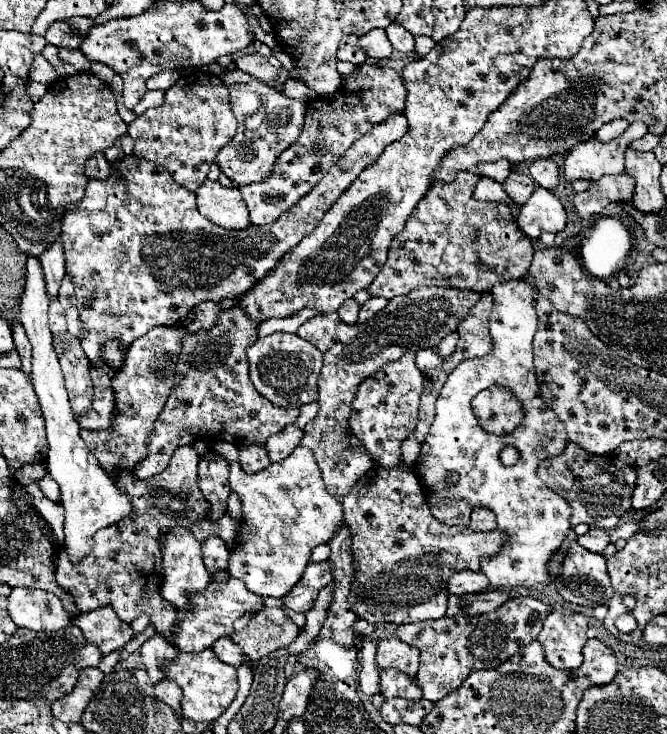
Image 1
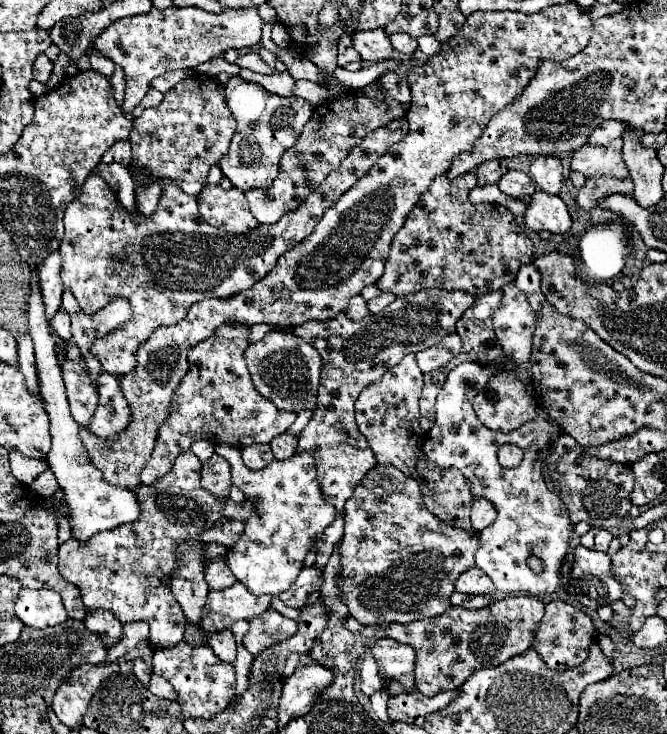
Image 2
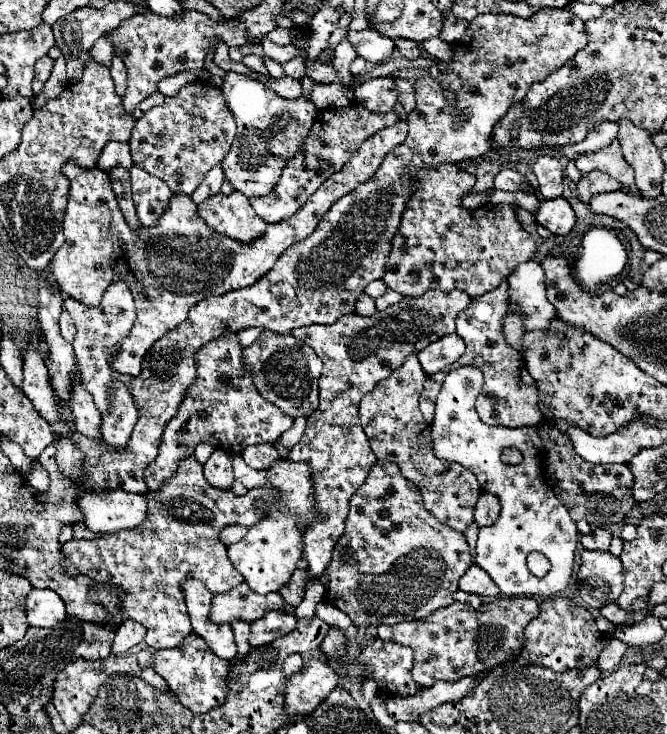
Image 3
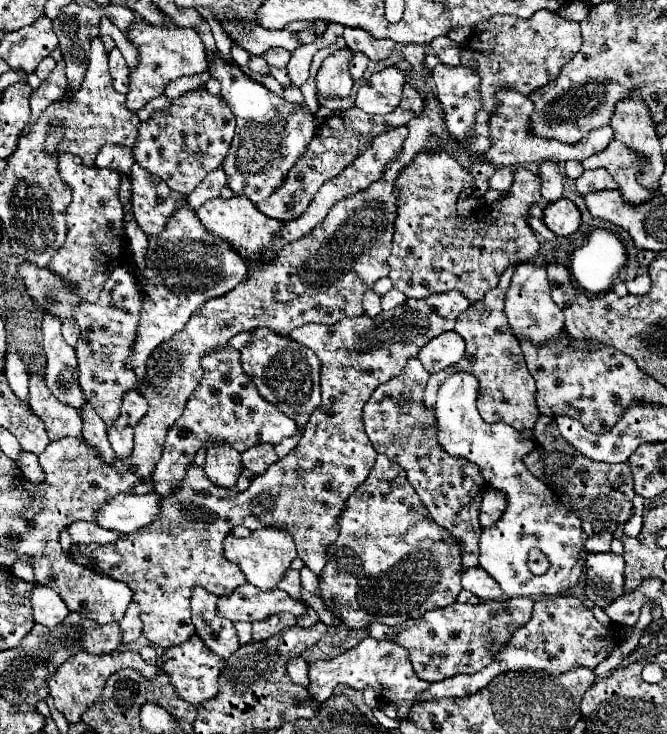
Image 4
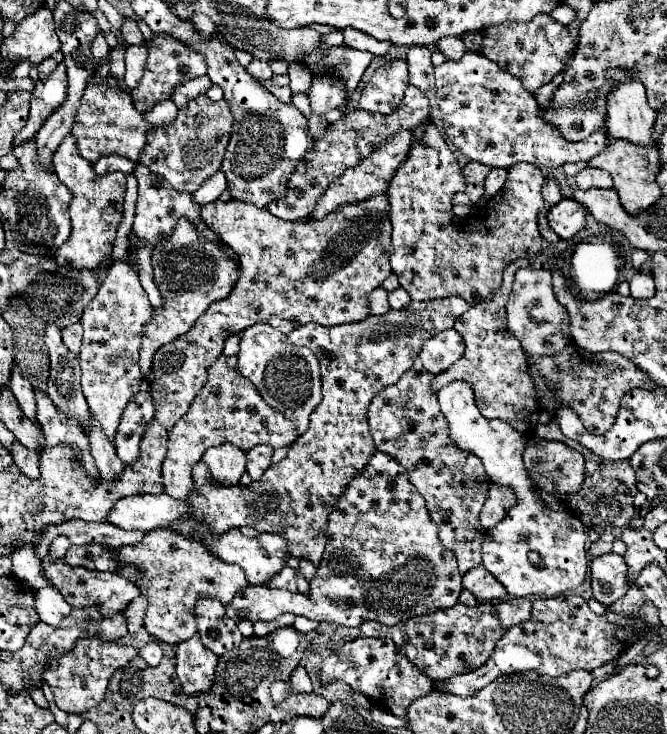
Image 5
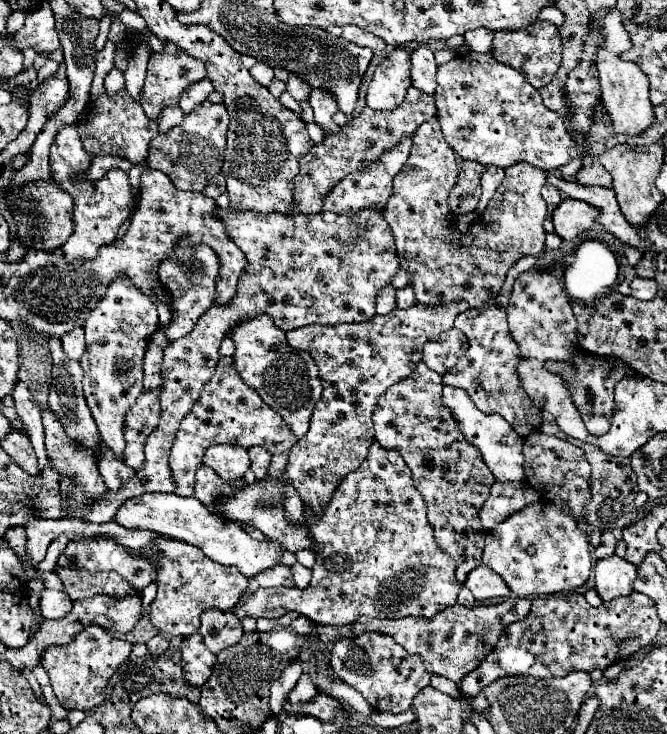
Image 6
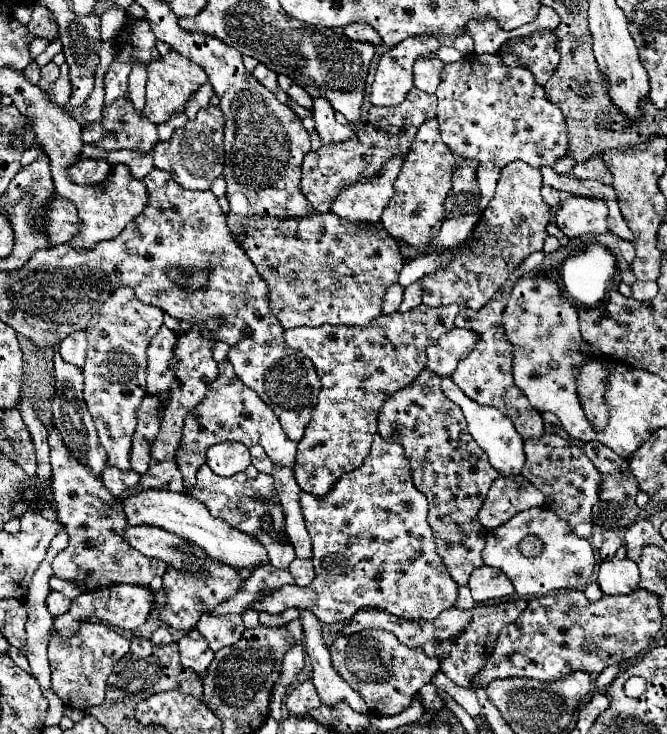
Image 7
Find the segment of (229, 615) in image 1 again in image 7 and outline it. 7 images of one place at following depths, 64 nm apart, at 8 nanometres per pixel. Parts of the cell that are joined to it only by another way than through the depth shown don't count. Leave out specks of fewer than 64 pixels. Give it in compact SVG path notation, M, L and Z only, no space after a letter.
M376 434L370 454L358 470L344 474L324 498L302 492L300 504L306 518L308 534L312 538L316 554L314 558L326 558L326 566L324 562L320 564L320 570L316 566L316 578L306 588L284 586L276 592L264 592L264 596L260 596L256 604L252 604L252 610L280 614L288 606L292 606L298 610L310 610L320 622L334 624L348 622L358 610L364 608L388 610L390 614L408 620L434 620L442 610L454 606L458 598L458 584L452 580L452 576L448 576L444 562L440 562L432 528L426 522L426 496L412 484L410 464L400 444L386 442Z

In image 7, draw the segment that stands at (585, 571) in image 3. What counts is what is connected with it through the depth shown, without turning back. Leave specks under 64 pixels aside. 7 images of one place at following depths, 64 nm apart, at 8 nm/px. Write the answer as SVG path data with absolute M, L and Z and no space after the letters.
M612 558L604 560L598 566L598 586L604 594L632 594L638 588L640 574L638 574L638 564L624 558Z

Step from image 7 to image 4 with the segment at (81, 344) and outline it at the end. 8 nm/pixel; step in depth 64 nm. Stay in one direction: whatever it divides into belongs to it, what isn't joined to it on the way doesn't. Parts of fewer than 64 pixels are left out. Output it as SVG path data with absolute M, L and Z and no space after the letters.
M72 318L62 320L62 336L64 336L64 340L66 340L72 348L76 346L76 340L80 338L80 330L78 330L78 324L76 324Z

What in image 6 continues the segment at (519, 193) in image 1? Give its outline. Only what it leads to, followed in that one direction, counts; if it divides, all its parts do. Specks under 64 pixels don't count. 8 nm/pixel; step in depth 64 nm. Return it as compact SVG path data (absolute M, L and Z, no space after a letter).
M488 166L488 170L482 174L482 196L478 202L480 212L486 208L486 204L490 202L490 198L496 192L496 188L502 184L502 180L504 180L504 170L496 168L496 166Z

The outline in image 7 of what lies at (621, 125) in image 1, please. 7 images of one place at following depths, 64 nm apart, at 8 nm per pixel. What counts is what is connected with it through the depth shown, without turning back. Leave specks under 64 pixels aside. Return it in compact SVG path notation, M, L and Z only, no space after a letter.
M468 54L460 62L446 64L442 72L442 84L438 86L436 96L442 140L452 152L460 154L462 158L494 162L500 168L514 160L522 160L534 168L552 168L558 158L564 158L568 154L566 122L560 108L548 102L544 88L534 82L534 76L526 68L506 66L498 54Z

